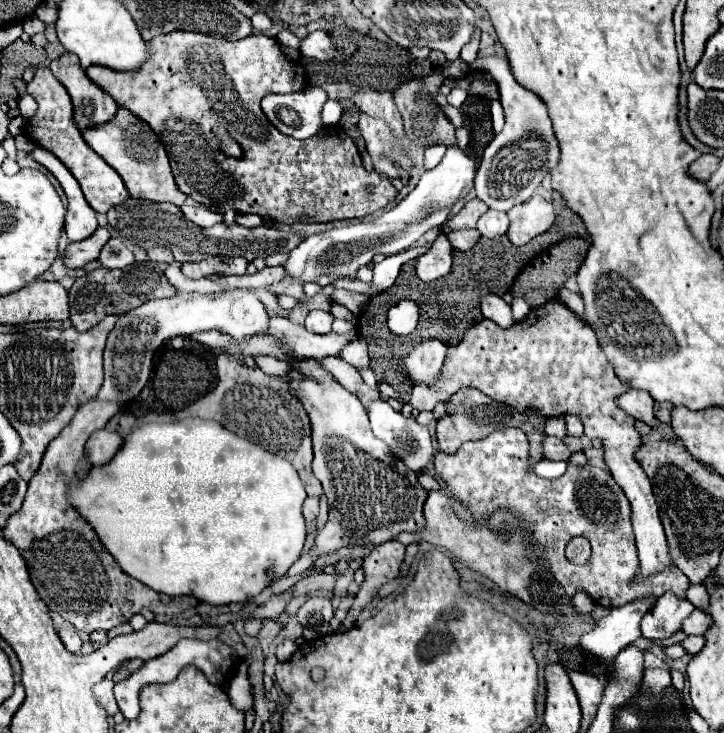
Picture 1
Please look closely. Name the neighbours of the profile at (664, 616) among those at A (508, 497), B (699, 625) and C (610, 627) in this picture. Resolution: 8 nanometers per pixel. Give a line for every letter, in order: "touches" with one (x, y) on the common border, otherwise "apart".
A: touches (673, 592)
B: touches (685, 618)
C: touches (644, 615)

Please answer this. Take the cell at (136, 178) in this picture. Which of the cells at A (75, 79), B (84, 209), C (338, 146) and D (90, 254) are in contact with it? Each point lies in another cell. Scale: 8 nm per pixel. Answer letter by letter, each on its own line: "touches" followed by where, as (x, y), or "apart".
A: touches (103, 122)
B: apart
C: touches (144, 120)
D: apart

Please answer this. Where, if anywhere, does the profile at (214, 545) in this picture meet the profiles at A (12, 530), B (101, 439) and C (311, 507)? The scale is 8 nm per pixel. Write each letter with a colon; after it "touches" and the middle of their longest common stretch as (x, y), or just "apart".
A: touches (110, 553)
B: touches (112, 457)
C: touches (301, 511)

